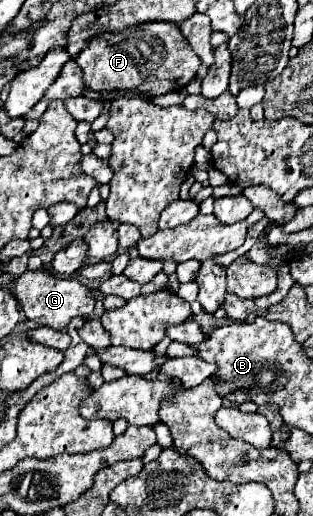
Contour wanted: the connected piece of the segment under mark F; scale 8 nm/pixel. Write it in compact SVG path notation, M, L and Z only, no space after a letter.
M143 22L121 32L101 32L73 60L83 70L83 82L95 92L139 90L149 98L185 88L201 64L175 22Z

